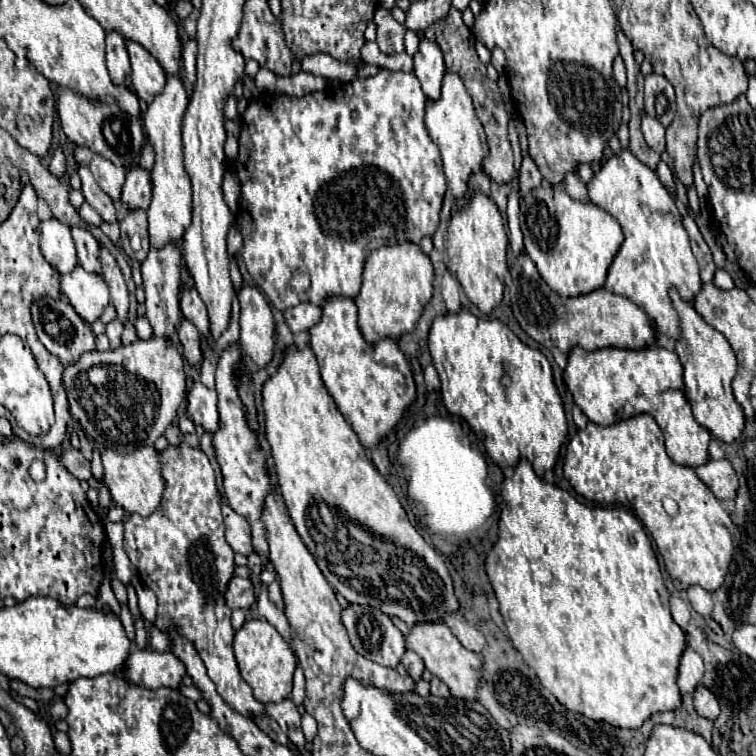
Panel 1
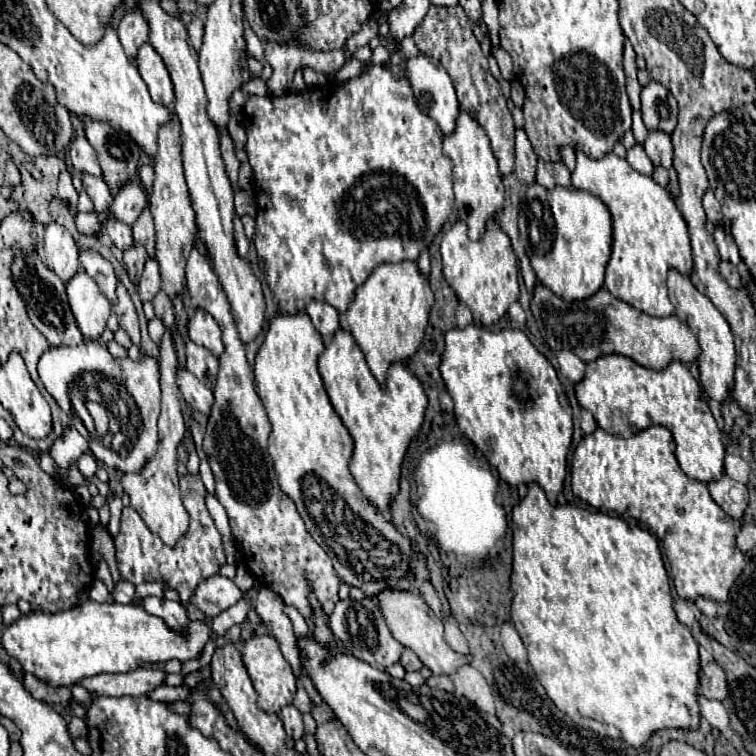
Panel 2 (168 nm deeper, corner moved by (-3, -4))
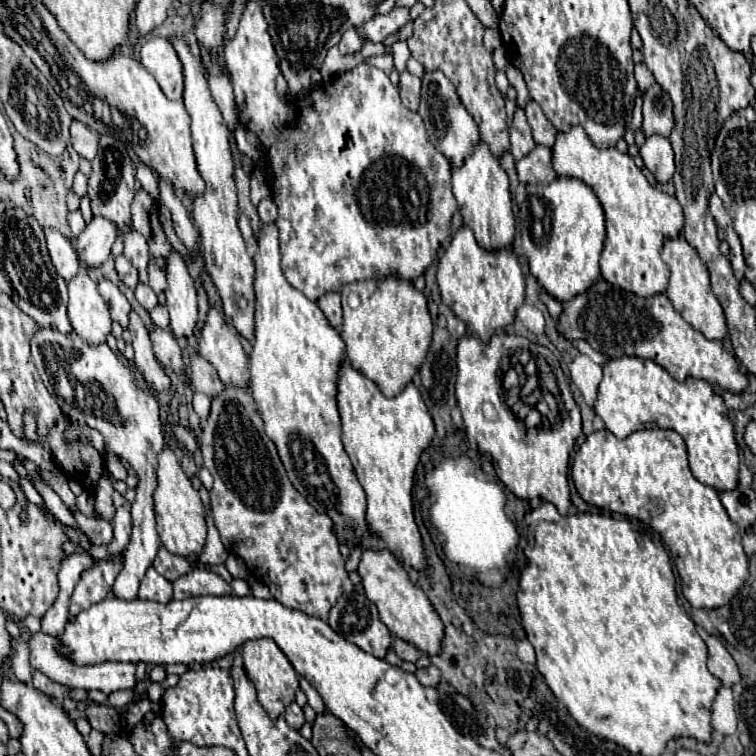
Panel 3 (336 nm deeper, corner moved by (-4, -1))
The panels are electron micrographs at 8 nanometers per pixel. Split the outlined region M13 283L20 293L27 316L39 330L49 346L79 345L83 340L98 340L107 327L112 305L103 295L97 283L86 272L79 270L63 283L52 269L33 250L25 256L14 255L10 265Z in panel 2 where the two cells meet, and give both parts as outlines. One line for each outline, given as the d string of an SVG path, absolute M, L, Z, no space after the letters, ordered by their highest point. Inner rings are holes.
M37 251L27 252L25 256L14 255L10 265L10 274L17 292L20 293L23 300L27 316L48 341L49 346L73 346L83 343L83 334L79 331L69 306L65 283L52 269L47 267L46 261L41 259L41 255Z
M79 270L65 283L71 312L84 340L98 340L107 327L112 305L97 283L86 272Z

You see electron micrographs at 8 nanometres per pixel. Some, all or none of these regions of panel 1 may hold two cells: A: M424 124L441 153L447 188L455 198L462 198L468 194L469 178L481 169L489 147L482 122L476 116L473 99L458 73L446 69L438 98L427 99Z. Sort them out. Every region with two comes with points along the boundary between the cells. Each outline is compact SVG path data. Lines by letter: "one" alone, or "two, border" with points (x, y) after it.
A: one

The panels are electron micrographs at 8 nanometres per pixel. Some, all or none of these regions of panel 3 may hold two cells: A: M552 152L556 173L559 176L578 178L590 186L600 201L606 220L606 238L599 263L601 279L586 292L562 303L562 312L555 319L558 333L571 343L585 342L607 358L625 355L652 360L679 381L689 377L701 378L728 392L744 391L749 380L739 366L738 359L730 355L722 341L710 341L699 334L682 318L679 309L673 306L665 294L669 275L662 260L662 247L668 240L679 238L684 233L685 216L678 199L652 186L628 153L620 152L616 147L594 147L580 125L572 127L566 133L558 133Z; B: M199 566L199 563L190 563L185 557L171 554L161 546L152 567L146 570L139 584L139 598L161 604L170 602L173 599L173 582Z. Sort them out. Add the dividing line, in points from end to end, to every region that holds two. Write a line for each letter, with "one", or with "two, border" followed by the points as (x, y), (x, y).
A: two, border (601, 279), (603, 278), (615, 287), (641, 297), (648, 297), (656, 293), (664, 294)
B: two, border (152, 567), (162, 576), (172, 583)

